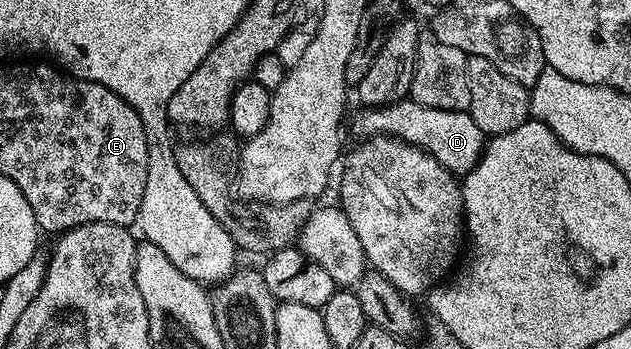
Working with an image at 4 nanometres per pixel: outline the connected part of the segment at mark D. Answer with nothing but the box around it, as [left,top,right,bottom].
[358,100,488,176]

